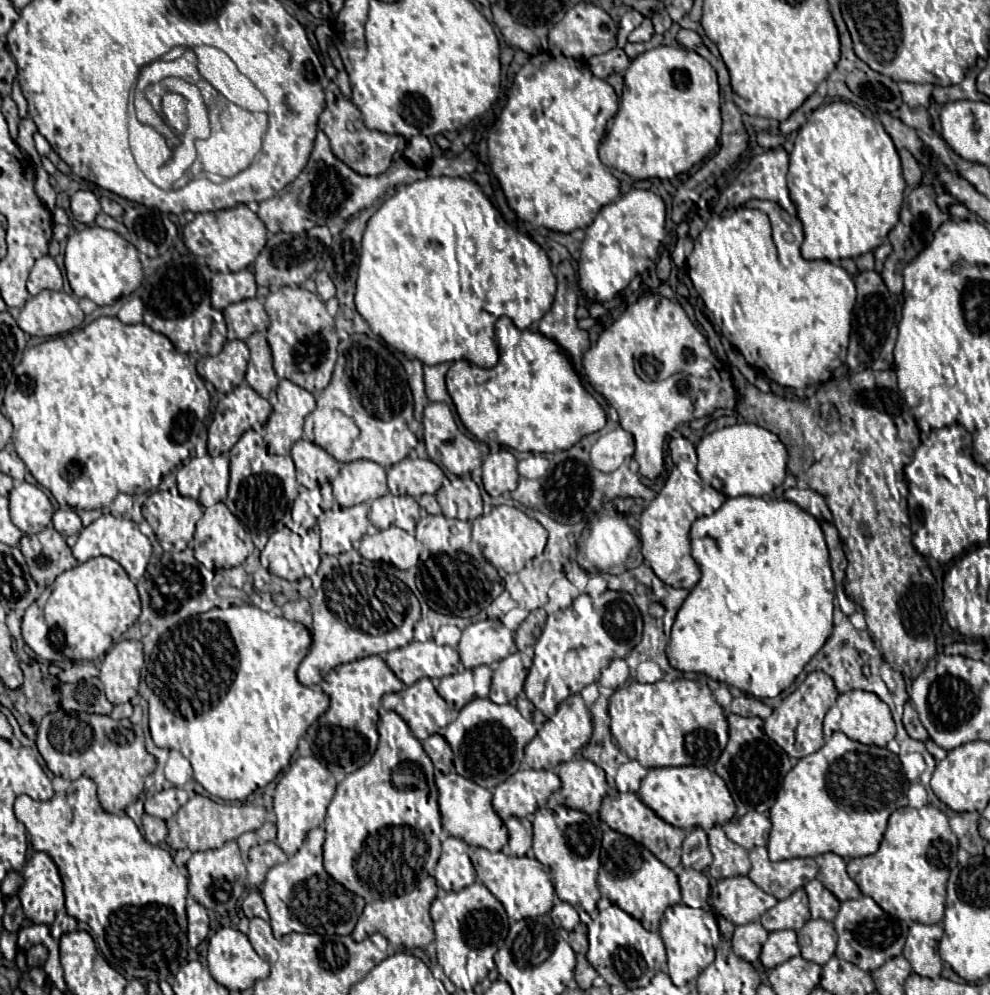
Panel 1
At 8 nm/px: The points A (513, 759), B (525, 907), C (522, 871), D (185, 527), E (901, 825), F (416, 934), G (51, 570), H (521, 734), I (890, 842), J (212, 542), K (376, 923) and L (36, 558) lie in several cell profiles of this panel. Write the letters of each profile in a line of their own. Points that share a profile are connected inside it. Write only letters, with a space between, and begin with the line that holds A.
A H
B C
D
E I
F K
G L
J

